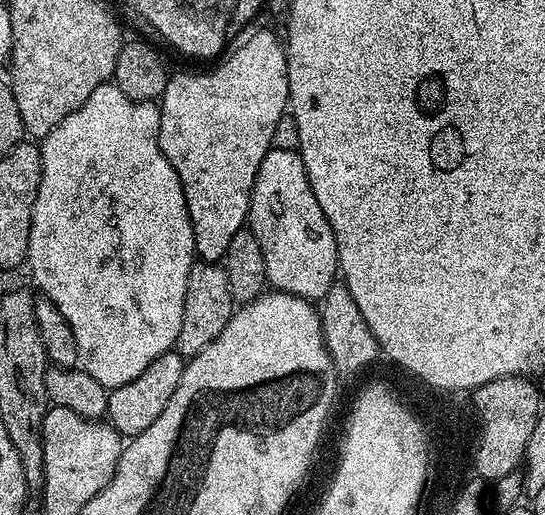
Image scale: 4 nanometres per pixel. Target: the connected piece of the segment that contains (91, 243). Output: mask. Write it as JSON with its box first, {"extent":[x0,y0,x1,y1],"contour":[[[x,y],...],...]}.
{"extent":[27,82,195,390],"contour":[[[112,82],[99,85],[91,90],[91,98],[79,106],[51,134],[47,134],[39,144],[41,149],[41,177],[39,178],[39,194],[35,194],[35,202],[31,210],[31,238],[29,239],[29,258],[27,269],[37,283],[36,291],[46,296],[67,318],[67,326],[71,326],[71,334],[75,334],[77,362],[81,371],[91,374],[95,382],[99,382],[106,390],[119,386],[127,386],[127,382],[139,378],[155,358],[170,351],[179,338],[179,330],[183,326],[183,302],[187,294],[187,274],[191,274],[191,266],[195,262],[195,234],[191,230],[191,218],[187,214],[187,198],[183,198],[183,186],[179,182],[179,174],[175,174],[175,166],[167,162],[163,150],[159,146],[160,107],[151,100],[132,100],[119,90]]]}

